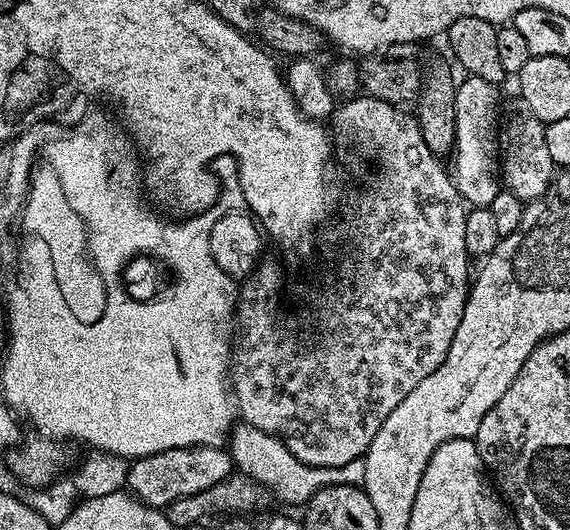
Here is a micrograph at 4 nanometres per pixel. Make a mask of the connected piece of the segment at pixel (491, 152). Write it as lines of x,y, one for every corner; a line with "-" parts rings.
472,76
457,86
455,100
455,149
451,154
453,185
473,208
487,208
503,188
499,181
499,118
501,94
494,83

